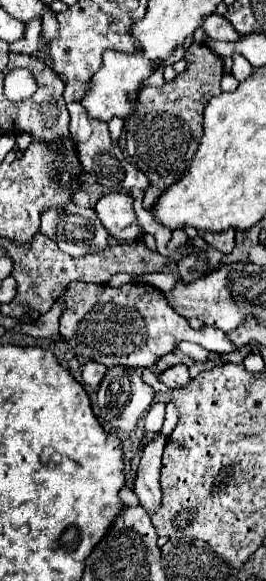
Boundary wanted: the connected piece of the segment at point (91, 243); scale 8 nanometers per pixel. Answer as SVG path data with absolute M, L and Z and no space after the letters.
M75 203L65 205L61 209L45 211L41 215L41 233L57 241L59 249L63 249L63 253L69 253L71 257L83 257L85 253L99 253L101 249L109 247L109 233L97 219L95 211L89 207L79 207Z

